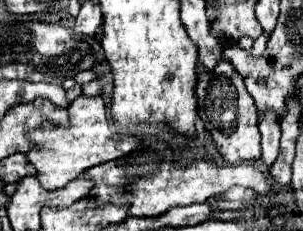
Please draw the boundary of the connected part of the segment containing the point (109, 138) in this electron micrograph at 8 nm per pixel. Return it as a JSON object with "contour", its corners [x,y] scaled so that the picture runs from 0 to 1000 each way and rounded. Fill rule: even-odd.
{"contour":[[[254,416],[241,450],[228,450],[228,554],[208,563],[175,537],[149,537],[96,580],[96,615],[109,641],[89,658],[89,693],[109,701],[122,736],[122,779],[149,823],[188,823],[221,788],[248,779],[287,727],[320,719],[333,701],[386,693],[439,658],[465,615],[446,589],[386,589],[360,563],[360,528],[347,502],[347,442],[333,416]]]}

